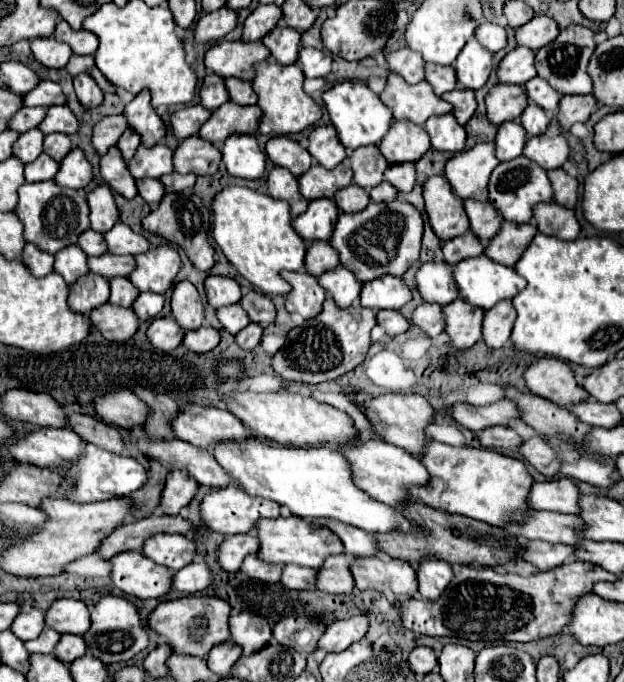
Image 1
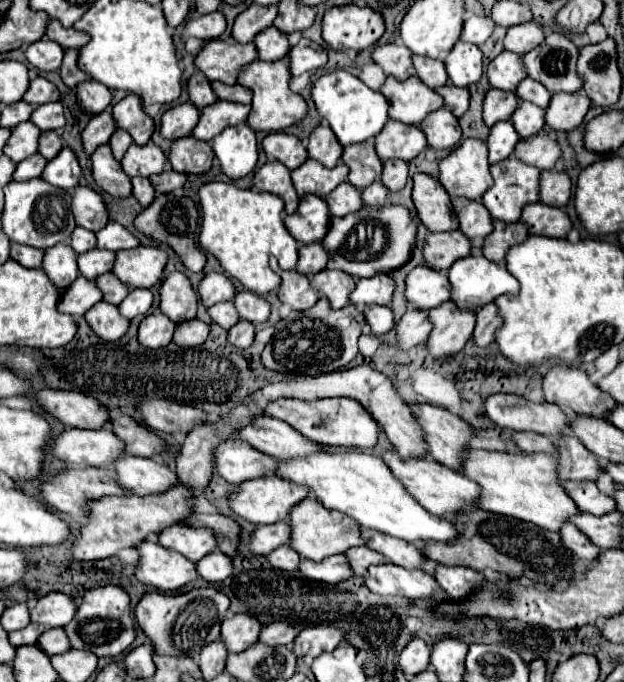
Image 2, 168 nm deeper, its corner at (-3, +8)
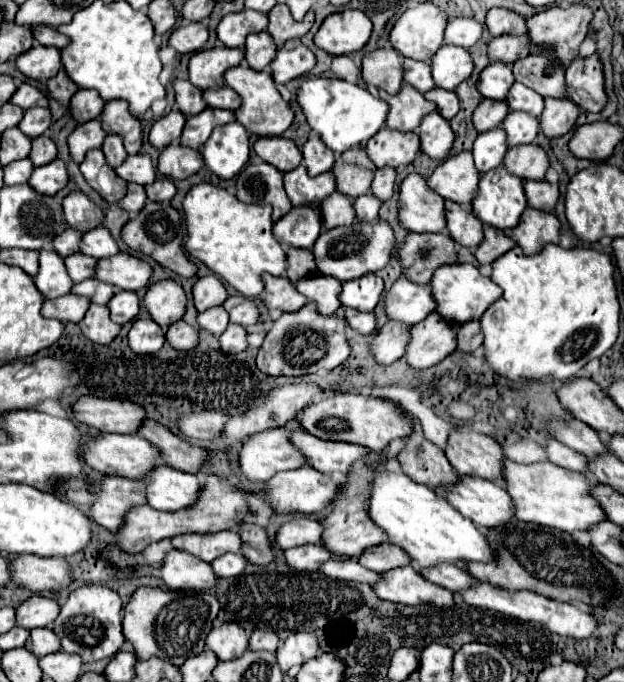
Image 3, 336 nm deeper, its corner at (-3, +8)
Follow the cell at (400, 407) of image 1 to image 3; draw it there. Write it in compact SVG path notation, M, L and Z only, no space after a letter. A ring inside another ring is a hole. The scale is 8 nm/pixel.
M455 426L449 434L445 456L459 476L479 476L495 480L501 476L503 450L487 434Z

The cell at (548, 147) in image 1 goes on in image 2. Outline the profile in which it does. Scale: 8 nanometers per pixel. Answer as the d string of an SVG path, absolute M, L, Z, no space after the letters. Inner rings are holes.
M537 134L527 140L519 140L513 156L523 164L531 164L539 170L551 170L561 158L561 148L553 138Z

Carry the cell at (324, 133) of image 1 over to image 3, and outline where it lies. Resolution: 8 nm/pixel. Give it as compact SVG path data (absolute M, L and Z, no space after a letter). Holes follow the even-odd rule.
M311 134L303 146L303 160L305 160L305 166L311 172L311 176L317 176L317 174L329 172L333 168L335 154L323 144L323 140L319 140L317 134Z

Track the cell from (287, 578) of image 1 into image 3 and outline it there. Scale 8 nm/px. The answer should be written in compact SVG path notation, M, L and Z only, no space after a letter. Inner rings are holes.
M347 558L347 560L327 560L325 564L319 566L319 572L337 578L337 580L347 580L347 582L367 582L367 584L375 584L379 580L377 572L371 572L367 568L363 568L355 558Z

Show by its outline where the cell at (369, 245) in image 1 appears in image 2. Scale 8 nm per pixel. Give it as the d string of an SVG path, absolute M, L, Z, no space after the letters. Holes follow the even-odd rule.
M385 204L383 208L363 206L359 212L351 212L343 218L333 218L327 236L323 238L323 248L329 254L329 270L343 270L353 278L371 278L375 274L387 274L401 268L415 246L417 224L403 206Z

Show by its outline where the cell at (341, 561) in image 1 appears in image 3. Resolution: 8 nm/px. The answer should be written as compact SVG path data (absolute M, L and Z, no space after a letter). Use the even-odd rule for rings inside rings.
M391 542L379 544L375 548L367 548L361 556L359 556L359 564L373 570L373 572L387 572L391 568L397 566L407 566L411 562L411 558L399 548L393 546Z

